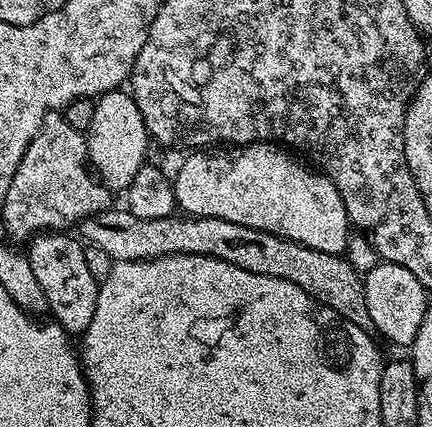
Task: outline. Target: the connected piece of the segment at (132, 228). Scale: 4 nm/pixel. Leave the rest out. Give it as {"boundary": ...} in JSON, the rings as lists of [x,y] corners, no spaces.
{"boundary":[[[111,207],[85,217],[80,223],[80,237],[86,245],[100,247],[100,251],[109,255],[111,262],[116,261],[149,261],[152,257],[165,257],[172,253],[192,253],[215,257],[229,265],[240,267],[244,271],[252,271],[256,275],[268,275],[290,281],[296,287],[300,287],[303,293],[307,293],[319,306],[331,309],[343,322],[355,325],[358,329],[374,329],[372,319],[368,315],[368,299],[364,295],[365,280],[349,265],[345,256],[337,253],[325,253],[304,247],[295,241],[289,241],[287,237],[277,237],[275,233],[269,233],[263,229],[244,227],[240,223],[232,223],[228,219],[219,217],[191,217],[182,218],[178,215],[161,217],[160,219],[140,219],[132,215],[125,207]]]}

